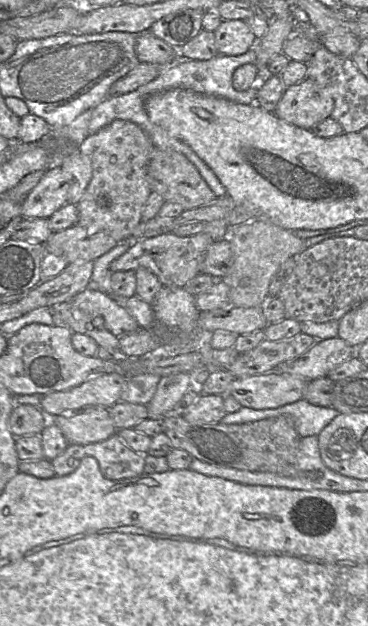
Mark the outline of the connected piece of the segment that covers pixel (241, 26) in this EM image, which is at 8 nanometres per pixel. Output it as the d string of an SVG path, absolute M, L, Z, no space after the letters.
M223 20L214 31L219 55L239 56L254 48L258 39L244 20Z

